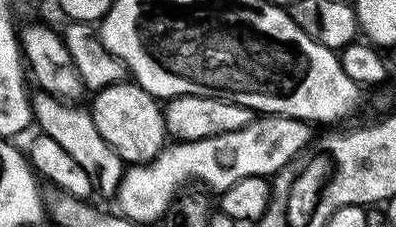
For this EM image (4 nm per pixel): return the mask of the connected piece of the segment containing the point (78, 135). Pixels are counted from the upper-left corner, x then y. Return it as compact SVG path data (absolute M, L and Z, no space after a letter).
M42 91L32 94L31 104L33 121L41 128L38 130L44 136L55 139L55 143L59 143L59 147L63 147L75 159L75 163L79 163L79 167L87 171L98 194L102 193L103 196L112 198L120 187L122 177L125 176L126 166L121 156L105 142L103 135L99 135L99 127L95 127L92 112L88 108L76 109L79 108L76 104L66 103Z

